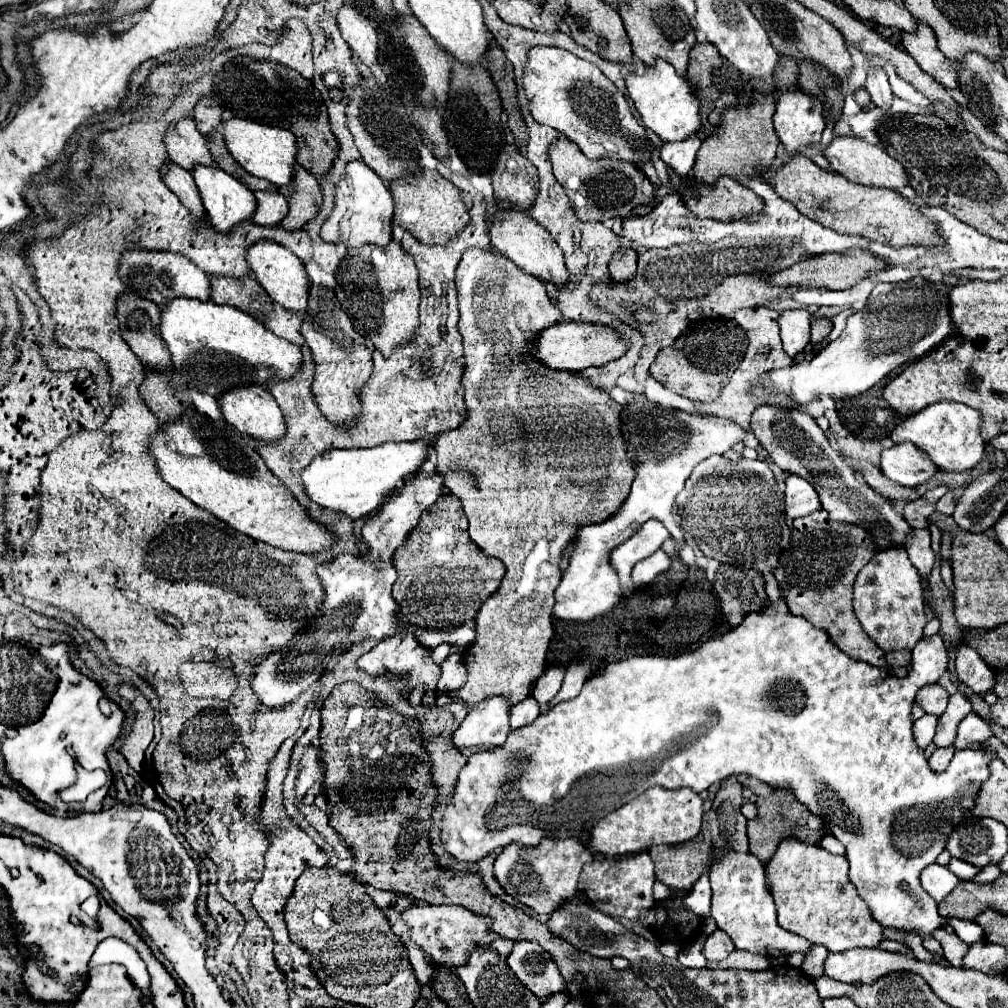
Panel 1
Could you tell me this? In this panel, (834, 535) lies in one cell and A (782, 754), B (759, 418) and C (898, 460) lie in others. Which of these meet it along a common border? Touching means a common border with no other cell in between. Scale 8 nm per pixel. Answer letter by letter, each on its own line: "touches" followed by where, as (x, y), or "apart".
A: touches (829, 635)
B: touches (850, 524)
C: apart

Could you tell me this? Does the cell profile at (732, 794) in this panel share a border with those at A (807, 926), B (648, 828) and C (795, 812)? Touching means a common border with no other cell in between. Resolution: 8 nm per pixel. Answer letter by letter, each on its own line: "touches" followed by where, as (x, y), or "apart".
A: apart
B: touches (684, 841)
C: touches (747, 836)

